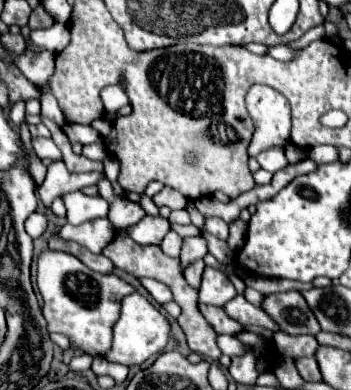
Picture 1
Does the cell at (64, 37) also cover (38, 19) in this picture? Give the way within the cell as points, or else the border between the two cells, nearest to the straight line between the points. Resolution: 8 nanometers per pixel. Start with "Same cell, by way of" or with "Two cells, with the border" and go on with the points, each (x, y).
Two cells, with the border (31, 31), (52, 27), (55, 24), (55, 21)

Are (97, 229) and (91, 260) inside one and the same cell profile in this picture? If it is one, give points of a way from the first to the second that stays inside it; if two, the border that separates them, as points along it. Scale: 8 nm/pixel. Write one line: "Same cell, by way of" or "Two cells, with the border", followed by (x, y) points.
Two cells, with the border (56, 235), (67, 242), (77, 242), (77, 244), (88, 248), (90, 252), (101, 253)

